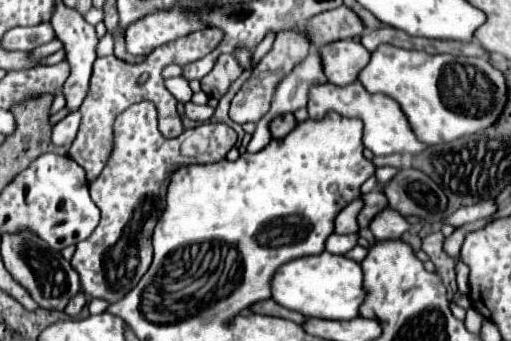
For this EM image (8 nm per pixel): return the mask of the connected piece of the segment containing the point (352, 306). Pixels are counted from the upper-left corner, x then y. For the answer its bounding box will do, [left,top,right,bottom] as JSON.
[273,252,365,320]

